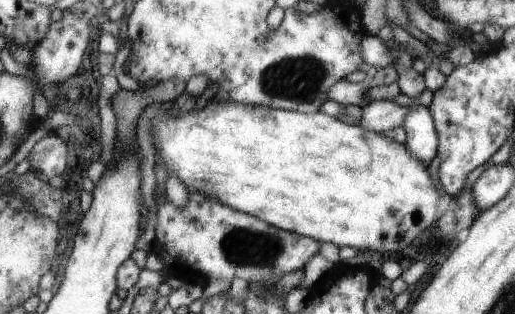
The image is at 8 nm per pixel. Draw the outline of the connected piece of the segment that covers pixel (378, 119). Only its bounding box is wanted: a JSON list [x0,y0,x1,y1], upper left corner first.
[358,99,408,134]

